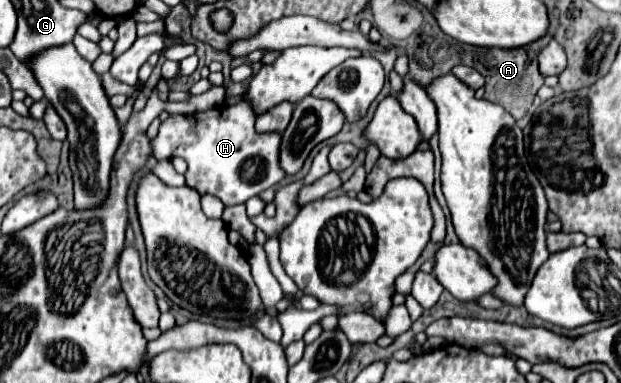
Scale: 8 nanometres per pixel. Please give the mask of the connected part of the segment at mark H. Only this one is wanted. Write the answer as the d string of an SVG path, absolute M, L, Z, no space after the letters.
M241 100L233 106L217 106L189 116L169 116L151 140L151 150L155 160L181 156L189 164L185 186L199 192L199 196L211 194L225 206L235 206L285 178L279 168L279 144L281 134L255 132L255 112L247 100Z

